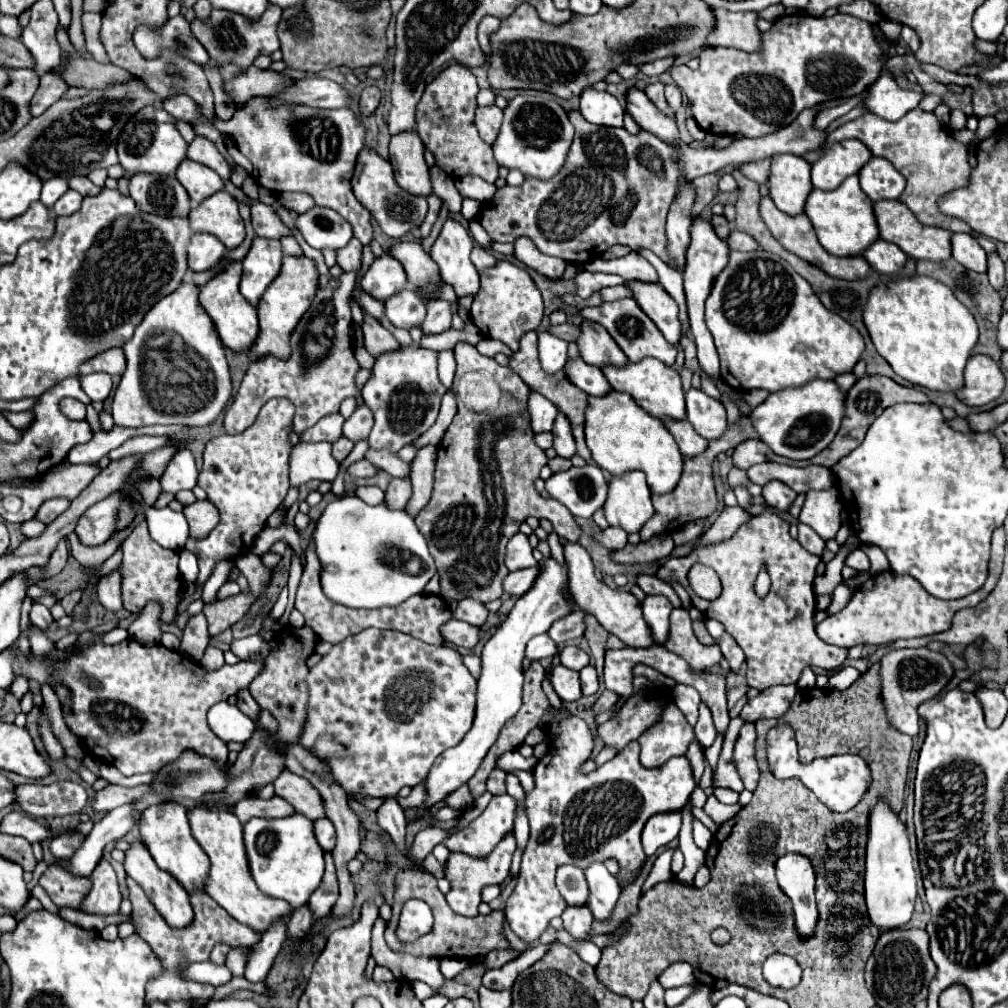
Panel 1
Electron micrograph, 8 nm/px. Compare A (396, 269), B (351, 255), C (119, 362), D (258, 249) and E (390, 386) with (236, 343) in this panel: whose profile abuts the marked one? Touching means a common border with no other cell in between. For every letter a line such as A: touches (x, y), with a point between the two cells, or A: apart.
A: apart
B: apart
C: apart
D: touches (239, 288)
E: apart

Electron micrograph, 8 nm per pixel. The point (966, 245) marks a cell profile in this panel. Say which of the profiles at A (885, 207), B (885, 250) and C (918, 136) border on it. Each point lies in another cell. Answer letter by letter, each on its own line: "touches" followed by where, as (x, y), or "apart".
A: touches (950, 245)
B: apart
C: touches (974, 238)

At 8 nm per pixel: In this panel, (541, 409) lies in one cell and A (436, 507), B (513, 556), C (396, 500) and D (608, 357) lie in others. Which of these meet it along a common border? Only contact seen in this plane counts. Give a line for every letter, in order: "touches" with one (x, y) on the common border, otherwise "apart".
A: touches (530, 424)
B: apart
C: apart
D: apart

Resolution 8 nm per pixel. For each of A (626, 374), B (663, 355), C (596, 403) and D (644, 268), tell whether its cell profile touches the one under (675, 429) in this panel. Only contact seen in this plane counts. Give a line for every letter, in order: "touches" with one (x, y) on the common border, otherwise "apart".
A: touches (674, 419)
B: apart
C: touches (673, 438)
D: apart

